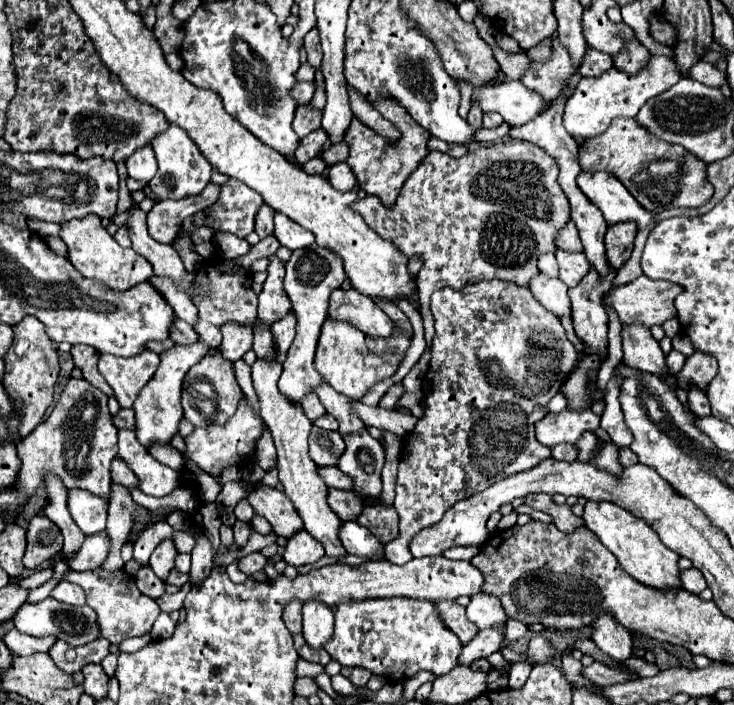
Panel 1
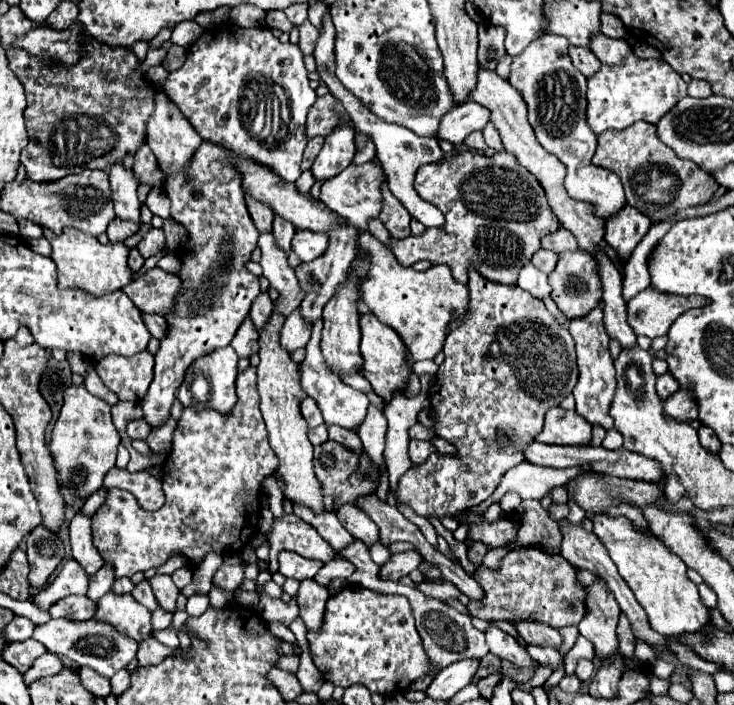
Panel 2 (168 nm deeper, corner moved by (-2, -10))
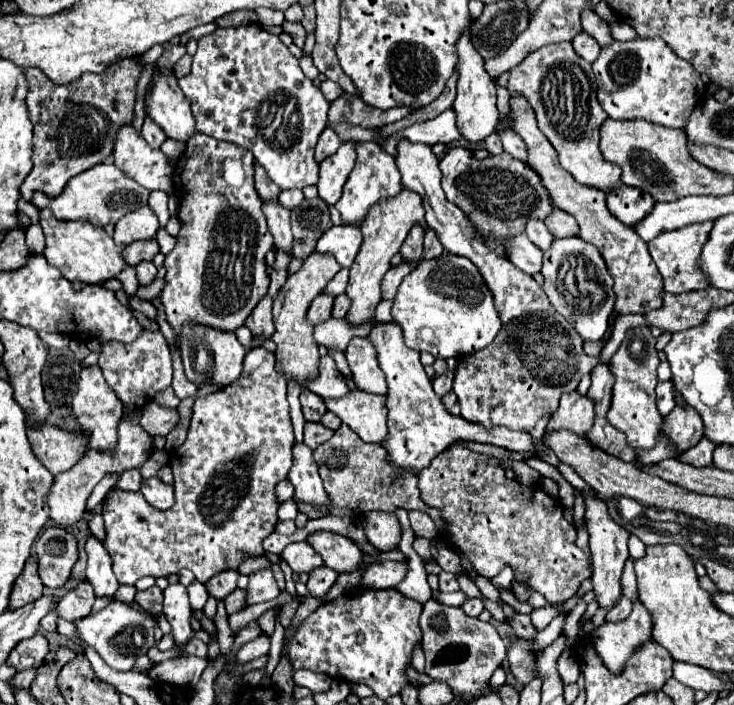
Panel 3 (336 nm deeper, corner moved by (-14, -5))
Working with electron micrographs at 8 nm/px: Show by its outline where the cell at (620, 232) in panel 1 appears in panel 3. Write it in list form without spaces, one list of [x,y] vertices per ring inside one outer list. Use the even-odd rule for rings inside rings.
[[[620,185],[606,195],[606,207],[616,219],[630,227],[646,217],[646,213],[650,213],[650,209],[654,207],[654,199],[650,197],[650,193],[644,193],[636,187]]]

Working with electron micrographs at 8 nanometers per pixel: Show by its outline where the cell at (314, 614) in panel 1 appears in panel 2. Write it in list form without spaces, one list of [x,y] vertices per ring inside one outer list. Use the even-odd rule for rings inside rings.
[[[302,580],[296,598],[300,606],[300,618],[304,620],[306,628],[310,632],[318,632],[322,628],[326,602],[330,598],[328,588],[316,584],[314,580]]]

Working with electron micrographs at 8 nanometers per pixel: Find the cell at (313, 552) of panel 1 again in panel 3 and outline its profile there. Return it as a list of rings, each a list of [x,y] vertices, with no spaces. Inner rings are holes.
[[[308,541],[290,543],[282,551],[282,559],[290,565],[290,569],[294,573],[310,573],[312,569],[322,565],[322,559],[318,557],[318,553],[314,553],[314,549],[312,549],[312,545]]]

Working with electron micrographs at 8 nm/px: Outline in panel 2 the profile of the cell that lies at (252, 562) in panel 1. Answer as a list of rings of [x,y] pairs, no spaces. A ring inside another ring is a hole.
[[[222,564],[220,570],[214,574],[212,582],[224,590],[234,592],[244,580],[244,570],[246,570],[244,564]]]

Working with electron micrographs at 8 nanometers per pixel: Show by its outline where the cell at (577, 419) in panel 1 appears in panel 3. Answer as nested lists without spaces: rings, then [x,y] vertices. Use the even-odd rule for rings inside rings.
[[[572,391],[560,397],[560,405],[552,413],[546,429],[548,431],[570,429],[584,437],[584,433],[592,429],[592,423],[594,423],[594,401],[586,395],[580,395],[578,391]]]

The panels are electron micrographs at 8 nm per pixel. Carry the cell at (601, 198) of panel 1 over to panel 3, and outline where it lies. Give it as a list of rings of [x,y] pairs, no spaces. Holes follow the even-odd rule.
[[[568,41],[546,45],[530,53],[518,67],[510,71],[508,93],[528,99],[536,113],[540,131],[558,153],[560,165],[582,185],[610,191],[620,185],[620,169],[602,161],[598,153],[598,125],[608,117],[596,99],[596,77],[588,61],[582,61]]]

